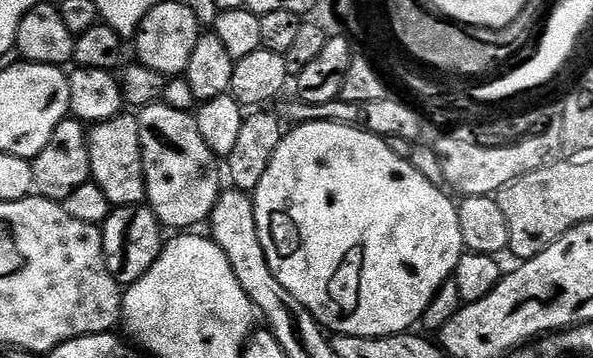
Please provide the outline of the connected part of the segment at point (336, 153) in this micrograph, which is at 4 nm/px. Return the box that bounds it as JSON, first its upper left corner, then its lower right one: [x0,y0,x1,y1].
[251,122,466,338]

